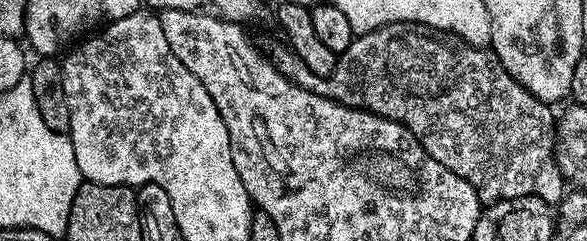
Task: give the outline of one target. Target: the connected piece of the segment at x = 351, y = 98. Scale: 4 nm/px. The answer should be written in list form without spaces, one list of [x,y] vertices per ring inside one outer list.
[[[392,23],[391,25],[383,25],[366,35],[356,36],[352,45],[338,54],[337,64],[330,75],[311,73],[311,69],[307,69],[307,64],[301,61],[297,54],[285,45],[275,48],[273,52],[271,51],[271,58],[277,71],[283,73],[295,85],[319,93],[319,97],[327,97],[331,101],[354,107],[360,111],[370,111],[379,117],[387,117],[391,121],[406,127],[421,142],[423,149],[427,149],[427,153],[431,153],[431,157],[435,157],[435,161],[439,161],[439,165],[451,169],[451,173],[463,177],[463,181],[467,181],[477,190],[477,196],[481,199],[482,204],[488,205],[497,202],[499,199],[514,199],[515,197],[539,197],[550,205],[557,205],[567,194],[567,180],[561,176],[557,158],[553,156],[555,115],[549,112],[552,111],[550,104],[539,101],[511,73],[507,73],[507,69],[503,69],[503,65],[497,60],[492,50],[484,47],[472,47],[464,39],[460,39],[458,35],[452,35],[449,31],[440,31],[422,23]]]

